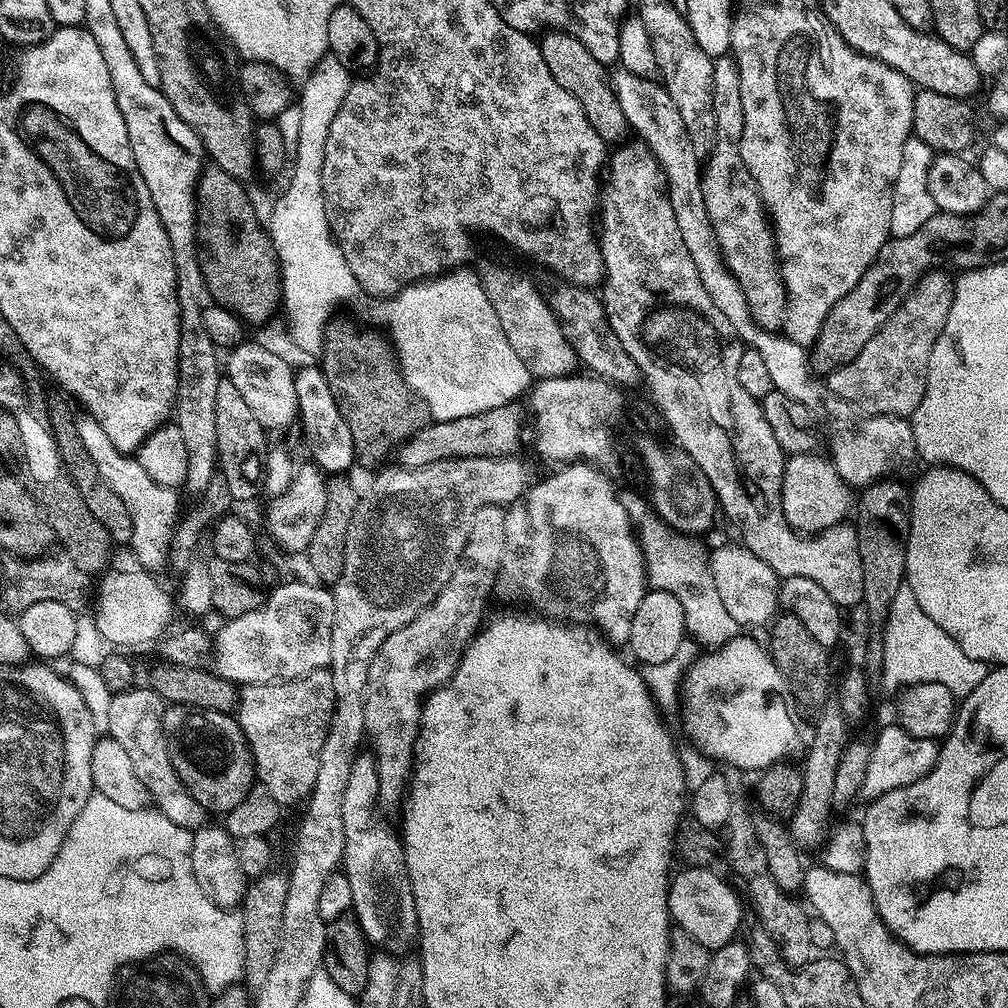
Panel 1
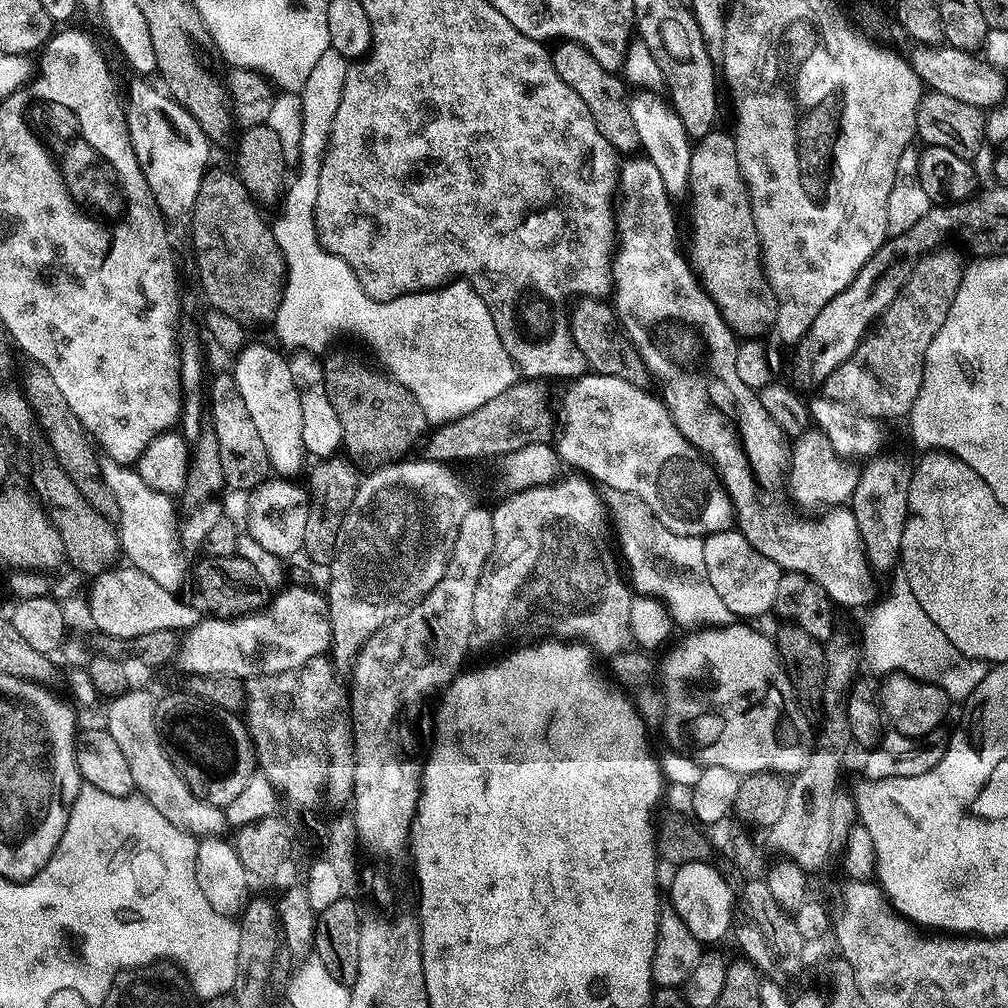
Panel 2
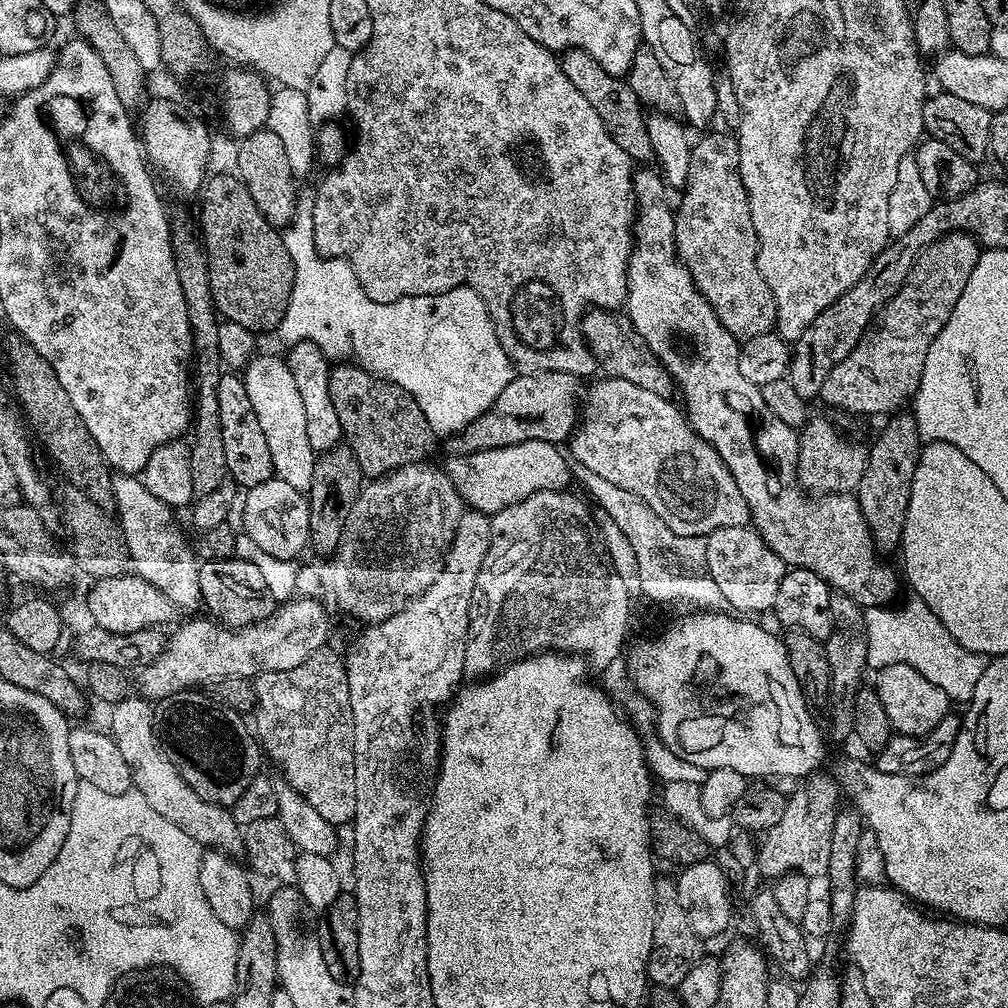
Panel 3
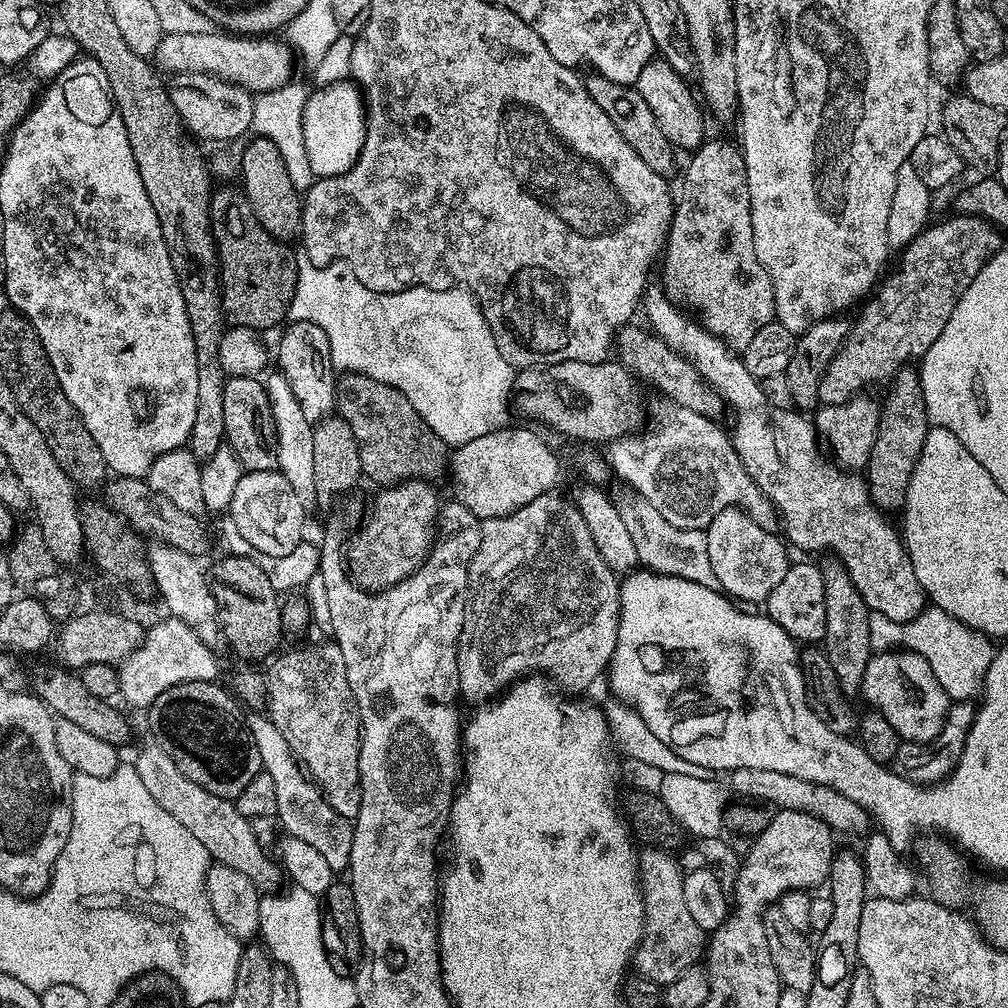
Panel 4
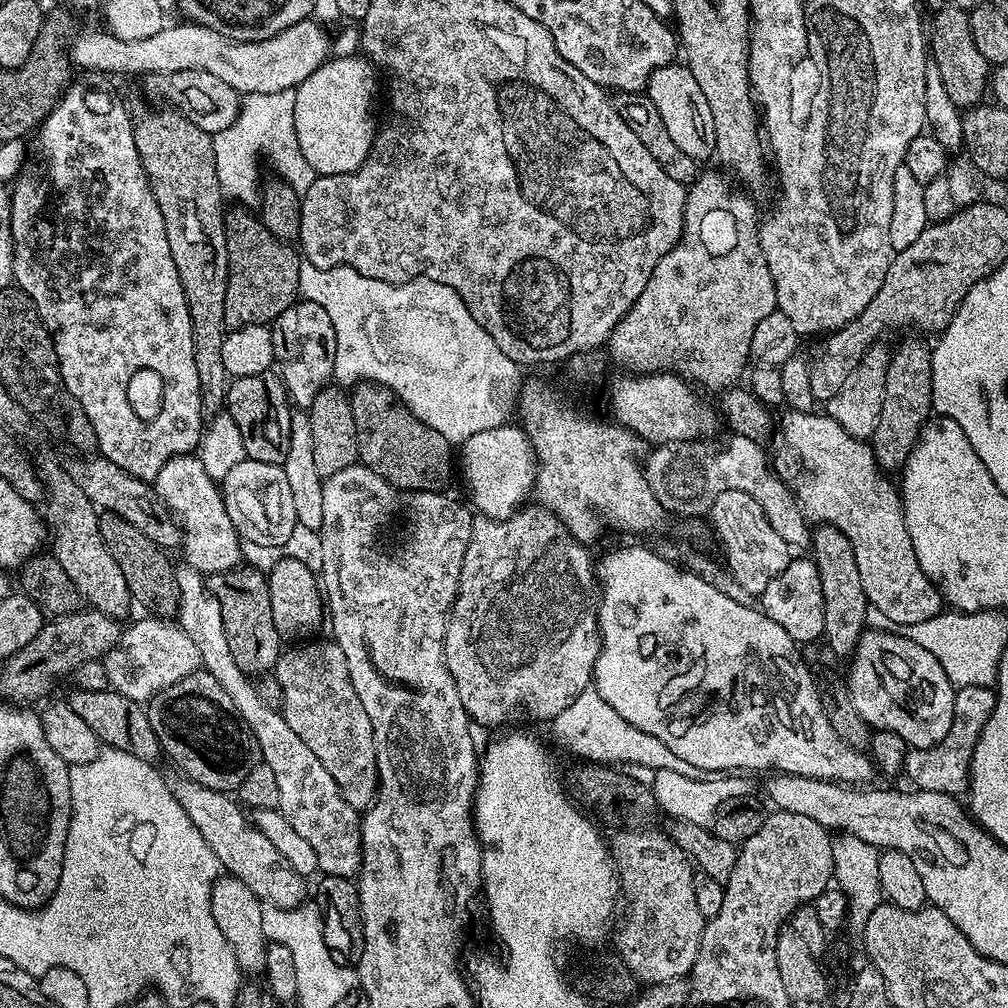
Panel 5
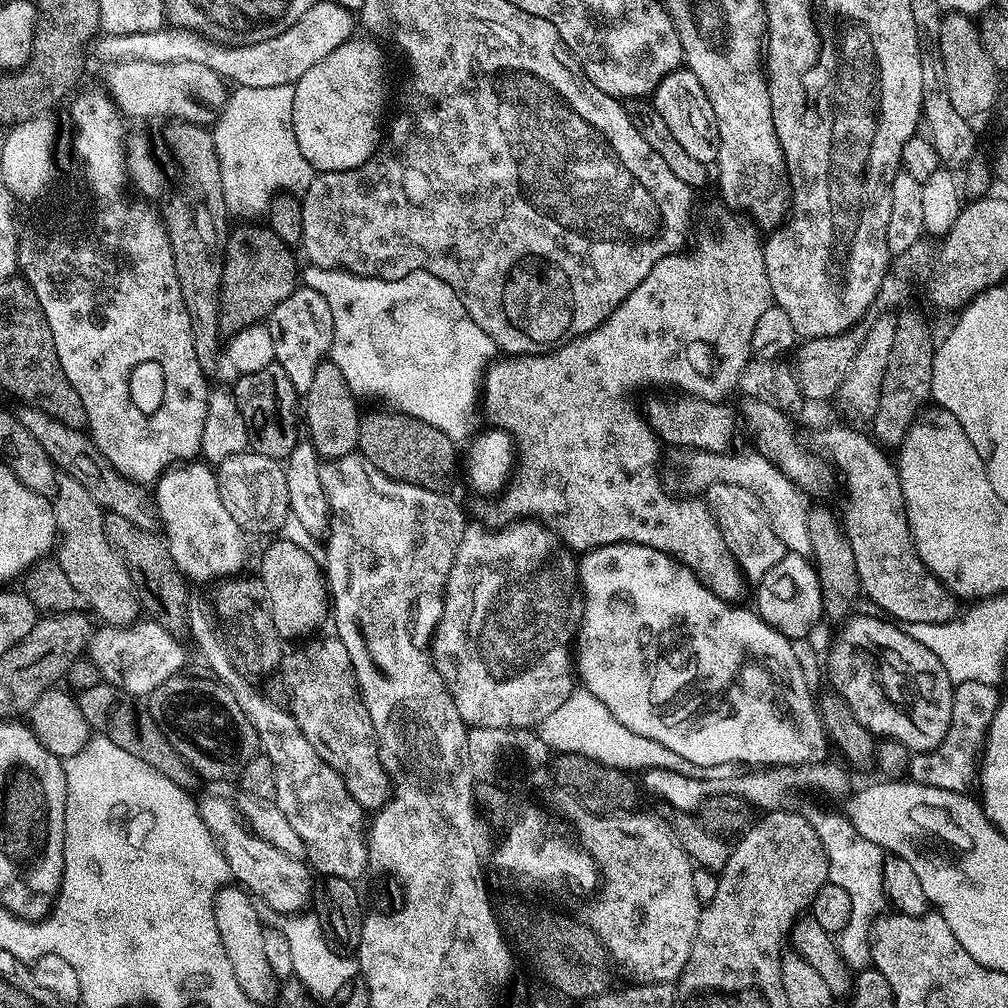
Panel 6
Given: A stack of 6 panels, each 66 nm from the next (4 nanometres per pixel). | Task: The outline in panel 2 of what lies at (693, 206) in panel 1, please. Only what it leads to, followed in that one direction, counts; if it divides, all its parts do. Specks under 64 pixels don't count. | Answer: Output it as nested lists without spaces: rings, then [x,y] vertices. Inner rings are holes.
[[[639,89],[627,99],[630,118],[638,131],[640,148],[648,160],[653,162],[658,174],[662,177],[662,186],[673,201],[687,201],[690,196],[690,160],[694,151],[691,137],[686,134],[682,120],[672,108],[671,103],[660,93],[649,89]]]

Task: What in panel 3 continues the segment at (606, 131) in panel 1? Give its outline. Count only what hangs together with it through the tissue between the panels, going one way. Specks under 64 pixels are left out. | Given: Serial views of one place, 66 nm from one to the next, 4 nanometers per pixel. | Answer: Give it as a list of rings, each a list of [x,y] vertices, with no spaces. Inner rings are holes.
[[[581,48],[567,49],[559,57],[559,61],[562,74],[566,74],[566,78],[570,78],[573,86],[582,93],[582,98],[586,98],[590,106],[594,106],[598,118],[602,118],[614,142],[618,142],[618,146],[626,150],[626,154],[632,161],[651,161],[654,155],[650,144],[650,134],[647,133],[646,116],[640,113],[641,102],[634,94],[634,90],[630,90],[627,79],[614,74],[606,74],[606,70],[602,70],[602,66],[598,66],[598,62],[594,62],[594,58],[590,58],[590,54],[586,54],[586,50]]]

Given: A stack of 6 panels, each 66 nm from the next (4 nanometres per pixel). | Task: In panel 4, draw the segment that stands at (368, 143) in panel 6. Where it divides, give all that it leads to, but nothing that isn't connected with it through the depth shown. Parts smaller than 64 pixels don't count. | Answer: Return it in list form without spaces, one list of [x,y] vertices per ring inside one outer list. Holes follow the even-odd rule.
[[[345,78],[342,80],[335,80],[333,84],[327,84],[325,86],[317,87],[317,92],[313,91],[308,97],[308,101],[305,104],[305,113],[302,114],[302,133],[306,144],[306,156],[309,158],[310,170],[313,177],[319,178],[321,176],[337,176],[338,174],[346,174],[346,170],[350,170],[350,166],[354,166],[354,162],[358,162],[358,154],[362,150],[364,145],[364,139],[366,138],[366,130],[368,129],[368,118],[364,110],[364,97],[359,88],[351,79]]]

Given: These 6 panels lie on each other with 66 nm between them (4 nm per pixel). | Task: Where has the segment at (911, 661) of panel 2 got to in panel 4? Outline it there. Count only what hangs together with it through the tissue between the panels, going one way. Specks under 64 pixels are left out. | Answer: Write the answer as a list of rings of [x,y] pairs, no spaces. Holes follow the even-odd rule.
[[[935,606],[925,607],[913,620],[891,620],[882,614],[869,615],[870,638],[876,650],[892,650],[899,646],[909,652],[916,652],[926,660],[934,678],[946,690],[949,701],[972,700],[983,689],[984,679],[990,670],[994,655],[994,644],[973,628],[967,628],[958,618],[946,614],[946,610]]]

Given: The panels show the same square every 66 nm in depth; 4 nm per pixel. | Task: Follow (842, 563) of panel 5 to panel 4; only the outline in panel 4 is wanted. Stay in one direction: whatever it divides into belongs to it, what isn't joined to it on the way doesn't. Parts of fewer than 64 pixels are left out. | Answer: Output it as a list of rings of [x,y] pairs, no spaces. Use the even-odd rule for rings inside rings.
[[[829,558],[820,568],[822,582],[826,586],[826,634],[822,641],[825,654],[830,658],[830,666],[834,666],[834,674],[838,678],[838,686],[845,696],[852,698],[862,686],[862,678],[866,674],[866,666],[872,661],[874,649],[870,638],[870,609],[858,594],[858,588],[845,570],[843,564],[835,558]]]

